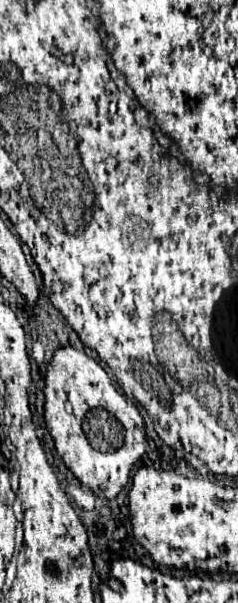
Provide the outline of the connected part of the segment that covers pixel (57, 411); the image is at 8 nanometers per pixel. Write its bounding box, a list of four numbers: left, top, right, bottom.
[45,347,147,499]

